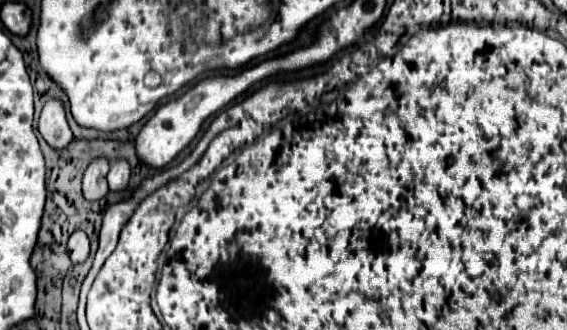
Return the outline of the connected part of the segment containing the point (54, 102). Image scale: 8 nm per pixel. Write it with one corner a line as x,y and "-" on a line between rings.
52,98
44,104
38,120
38,130
44,140
56,150
64,148
72,140
72,130
66,122
66,108
60,98

